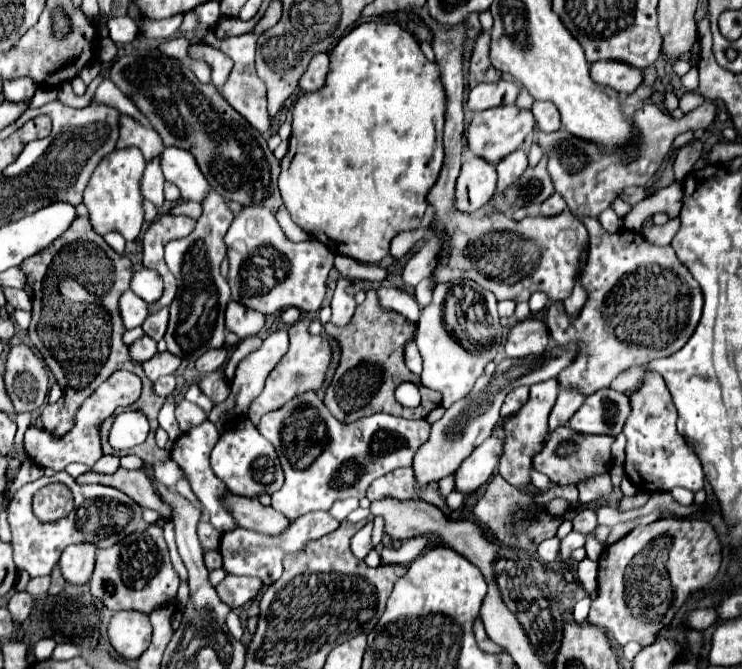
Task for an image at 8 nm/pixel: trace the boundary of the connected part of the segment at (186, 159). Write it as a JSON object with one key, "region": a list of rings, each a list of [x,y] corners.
{"region":[[[165,149],[161,155],[161,169],[167,181],[175,183],[185,201],[203,201],[211,191],[211,185],[203,177],[201,169],[189,153],[181,149]]]}

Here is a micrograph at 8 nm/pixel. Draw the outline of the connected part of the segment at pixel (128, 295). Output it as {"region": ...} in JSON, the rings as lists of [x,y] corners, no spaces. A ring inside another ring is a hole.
{"region":[[[125,291],[119,299],[119,313],[121,313],[125,329],[139,327],[147,319],[147,309],[149,305],[131,291]]]}

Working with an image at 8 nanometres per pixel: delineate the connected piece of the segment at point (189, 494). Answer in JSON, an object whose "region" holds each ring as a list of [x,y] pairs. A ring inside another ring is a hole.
{"region":[[[179,481],[179,483],[177,483],[177,493],[181,493],[181,495],[183,495],[187,501],[191,501],[197,509],[201,509],[201,503],[199,503],[197,495],[191,491],[191,487],[189,487],[187,481]]]}

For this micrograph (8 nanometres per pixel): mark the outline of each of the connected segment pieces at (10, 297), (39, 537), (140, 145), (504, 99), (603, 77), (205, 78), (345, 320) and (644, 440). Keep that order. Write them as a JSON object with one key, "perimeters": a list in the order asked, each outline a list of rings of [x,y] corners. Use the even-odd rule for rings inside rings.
{"perimeters":[[[[5,289],[7,301],[15,307],[15,309],[23,309],[23,311],[31,311],[31,297],[27,295],[25,289]]],[[[59,471],[53,477],[41,477],[37,483],[21,487],[11,501],[7,515],[9,515],[9,525],[11,525],[11,533],[13,533],[15,565],[17,565],[17,569],[25,569],[31,577],[49,575],[51,569],[57,565],[63,549],[71,543],[91,543],[97,549],[107,549],[107,547],[119,543],[121,539],[125,539],[127,535],[139,531],[145,525],[143,509],[131,497],[127,497],[123,491],[105,487],[105,485],[77,485],[75,479],[69,477],[65,471]],[[49,483],[67,485],[73,491],[75,509],[67,517],[56,522],[43,523],[33,515],[31,499],[43,485],[49,485]],[[79,507],[85,507],[85,511],[89,511],[87,519],[77,517]]],[[[121,115],[121,135],[117,141],[117,149],[127,149],[127,147],[137,147],[147,161],[155,159],[163,151],[163,141],[157,131],[143,127],[135,119]]],[[[499,79],[497,83],[481,83],[469,91],[467,105],[471,111],[485,111],[499,105],[513,105],[519,95],[517,83]]],[[[597,61],[591,65],[591,79],[629,95],[641,85],[643,71],[621,61]]],[[[192,61],[189,68],[201,83],[209,83],[211,79],[211,69],[203,61]]],[[[343,278],[337,280],[333,301],[331,301],[331,309],[333,309],[331,321],[337,327],[347,327],[356,309],[357,304],[354,298],[346,293],[347,287],[354,284],[352,282]]],[[[647,373],[643,385],[629,395],[629,401],[631,413],[625,421],[623,433],[627,435],[625,473],[633,481],[633,485],[645,493],[671,491],[673,487],[685,487],[693,493],[703,489],[705,475],[701,463],[697,461],[693,449],[689,449],[689,445],[685,445],[685,439],[677,433],[677,411],[673,409],[665,381],[661,381],[657,373]]]]}

